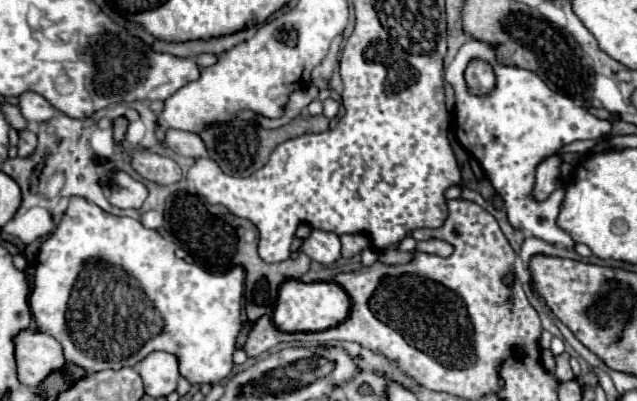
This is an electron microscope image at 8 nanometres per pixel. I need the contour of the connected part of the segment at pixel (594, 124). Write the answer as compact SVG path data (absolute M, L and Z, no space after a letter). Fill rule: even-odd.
M468 40L446 68L446 82L456 90L456 134L466 150L470 150L488 174L488 180L502 196L508 212L508 220L514 228L522 228L526 234L540 238L548 244L574 250L574 240L556 224L564 190L558 188L548 200L536 202L532 198L534 170L536 166L558 152L562 146L576 140L596 140L608 134L618 114L610 114L608 120L600 120L588 114L584 108L572 104L570 98L552 92L534 72L504 66L496 62L496 52L490 44L480 40ZM472 60L484 60L494 70L496 86L486 96L468 92L464 70Z

